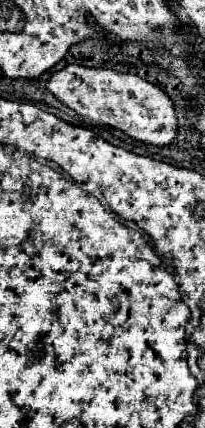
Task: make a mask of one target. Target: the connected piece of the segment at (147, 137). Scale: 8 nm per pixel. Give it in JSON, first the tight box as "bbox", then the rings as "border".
{"bbox":[47,65,179,147],"border":[[[67,65],[61,71],[53,73],[47,83],[47,89],[61,103],[75,109],[77,113],[91,117],[93,121],[99,121],[103,125],[121,129],[129,137],[143,143],[167,147],[175,141],[179,133],[175,105],[167,91],[137,75],[119,73],[111,69],[93,69],[83,65]]]}

